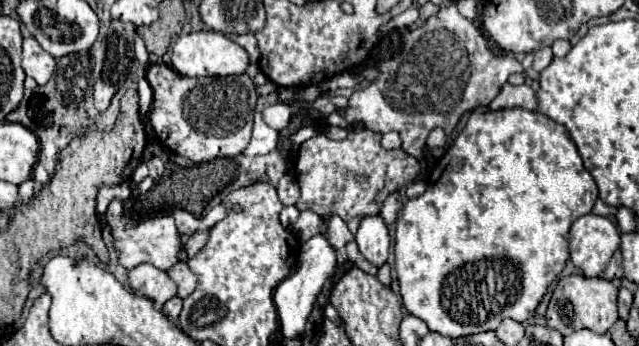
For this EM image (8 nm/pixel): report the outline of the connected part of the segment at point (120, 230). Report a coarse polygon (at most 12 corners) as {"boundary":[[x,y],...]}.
{"boundary":[[107,210],[119,262],[169,270],[183,248],[173,216]]}

